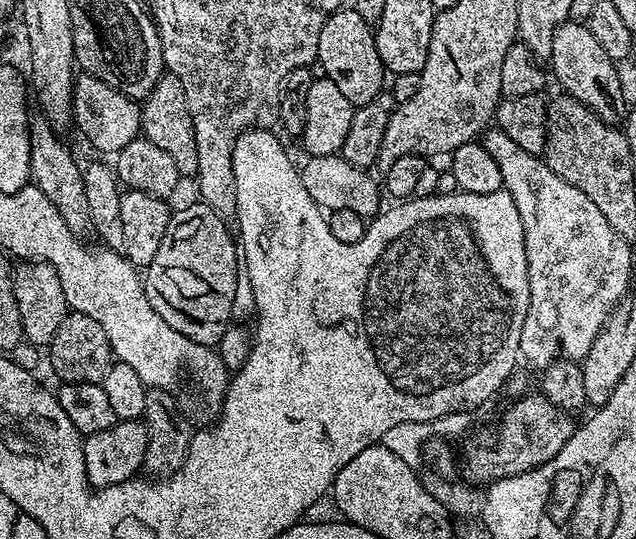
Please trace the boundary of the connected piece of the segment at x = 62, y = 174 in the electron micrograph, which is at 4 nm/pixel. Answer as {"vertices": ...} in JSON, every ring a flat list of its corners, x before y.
{"vertices":[[43,117,31,120,28,128,30,137,30,183,46,193,50,205,62,213,62,221,78,237,84,237,92,231,90,209,86,202,86,193,82,190,82,167,72,156,72,151,59,139,57,128,51,127]]}

